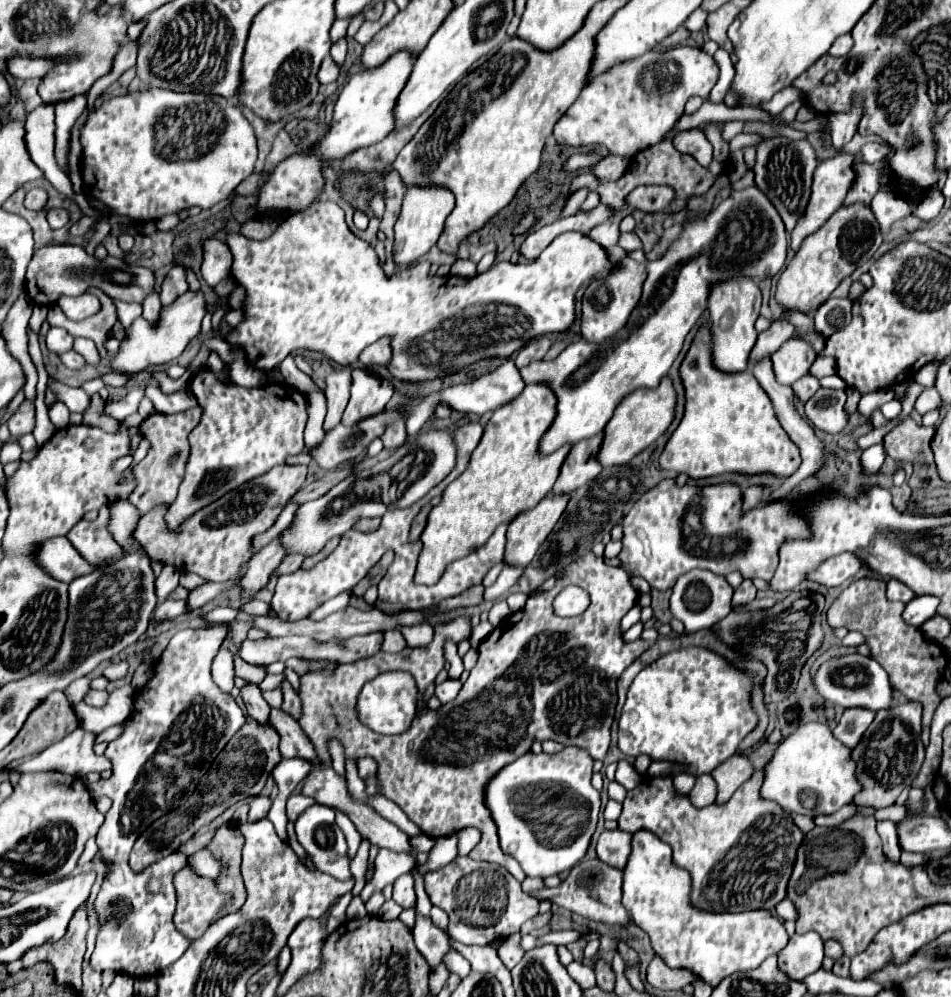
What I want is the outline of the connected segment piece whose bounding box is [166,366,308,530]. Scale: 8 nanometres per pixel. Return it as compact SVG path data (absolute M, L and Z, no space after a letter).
M224 366L222 372L224 372L226 380L218 380L218 376L210 368L200 370L190 380L190 390L196 396L198 406L202 408L202 420L190 432L192 454L190 454L190 460L186 466L186 476L180 486L178 498L172 502L172 506L168 510L166 522L168 522L170 530L178 530L180 522L184 518L188 518L188 514L194 514L202 506L208 506L216 498L224 496L228 490L232 490L256 476L266 474L270 468L284 464L286 458L300 454L304 448L304 428L308 422L308 400L306 398L296 402L290 396L280 396L278 394L280 384L244 388L230 380L230 366Z

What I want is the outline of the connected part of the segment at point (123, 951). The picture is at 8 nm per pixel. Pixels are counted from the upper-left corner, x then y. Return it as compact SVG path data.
M212 626L204 630L180 630L172 636L162 658L156 664L154 678L136 692L134 712L124 734L112 740L104 756L112 762L112 776L108 780L98 780L90 784L92 794L106 794L112 800L112 808L106 812L106 820L98 830L96 844L100 848L102 860L108 868L100 894L94 900L94 910L98 912L98 936L96 948L90 958L90 966L98 972L112 970L128 976L152 976L176 962L190 946L174 922L176 892L172 878L180 866L186 864L184 852L174 852L168 858L148 866L140 874L134 874L128 866L128 854L134 840L144 830L142 820L158 820L162 814L186 804L192 790L176 790L176 786L166 786L172 780L152 780L152 758L160 742L170 734L172 726L178 722L180 714L192 704L204 700L218 712L218 742L228 742L236 728L246 720L244 712L230 694L222 692L218 698L218 686L212 682L210 664L226 638L226 626Z

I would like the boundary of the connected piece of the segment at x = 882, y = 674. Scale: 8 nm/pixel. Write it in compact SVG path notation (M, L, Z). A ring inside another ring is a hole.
M844 654L844 656L834 656L830 660L826 660L814 680L812 680L816 692L832 702L838 704L842 708L852 708L852 706L860 706L860 708L868 708L868 710L884 710L890 706L892 700L892 686L888 682L888 674L886 670L870 656L862 656L862 654Z

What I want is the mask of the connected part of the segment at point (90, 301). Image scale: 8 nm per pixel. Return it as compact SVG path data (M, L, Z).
M80 294L80 296L60 296L58 306L62 308L62 312L66 314L66 318L70 320L86 320L88 316L94 316L100 312L102 304L98 300L98 296L94 294Z

